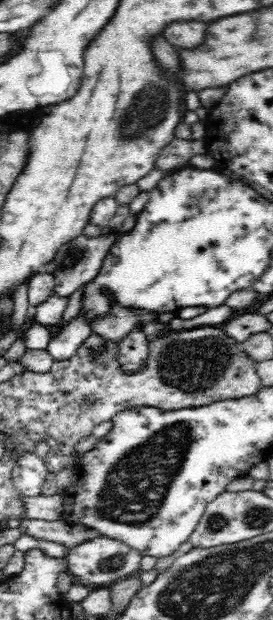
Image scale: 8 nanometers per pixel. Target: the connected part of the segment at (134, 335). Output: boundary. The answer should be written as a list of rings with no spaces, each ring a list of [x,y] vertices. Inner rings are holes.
[[[141,325],[134,326],[119,342],[118,362],[124,370],[138,370],[148,356],[148,338]]]

